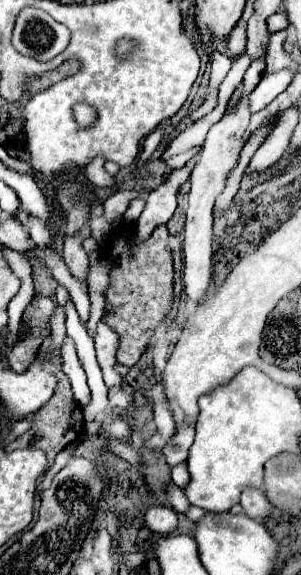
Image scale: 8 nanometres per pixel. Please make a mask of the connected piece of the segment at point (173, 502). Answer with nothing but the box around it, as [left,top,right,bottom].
[167,485,191,513]

